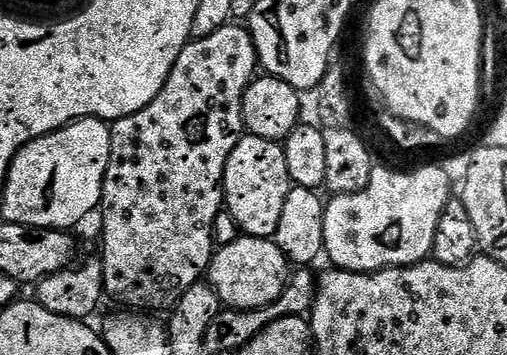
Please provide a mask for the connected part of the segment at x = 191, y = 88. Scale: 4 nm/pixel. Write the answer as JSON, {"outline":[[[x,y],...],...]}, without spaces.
{"outline":[[[229,25],[210,33],[210,37],[192,39],[184,48],[166,81],[166,85],[138,113],[134,113],[125,119],[117,119],[111,124],[112,144],[110,145],[110,161],[106,169],[106,177],[102,185],[102,212],[104,211],[104,289],[109,296],[113,295],[120,303],[125,303],[125,308],[135,309],[140,313],[160,313],[156,311],[171,312],[176,303],[190,289],[190,285],[201,282],[206,272],[212,266],[214,254],[214,240],[212,230],[214,221],[224,206],[224,174],[226,173],[226,161],[230,161],[230,153],[234,153],[234,145],[245,134],[244,125],[244,94],[246,89],[258,75],[258,60],[256,46],[252,40],[252,32],[247,26]]]}

